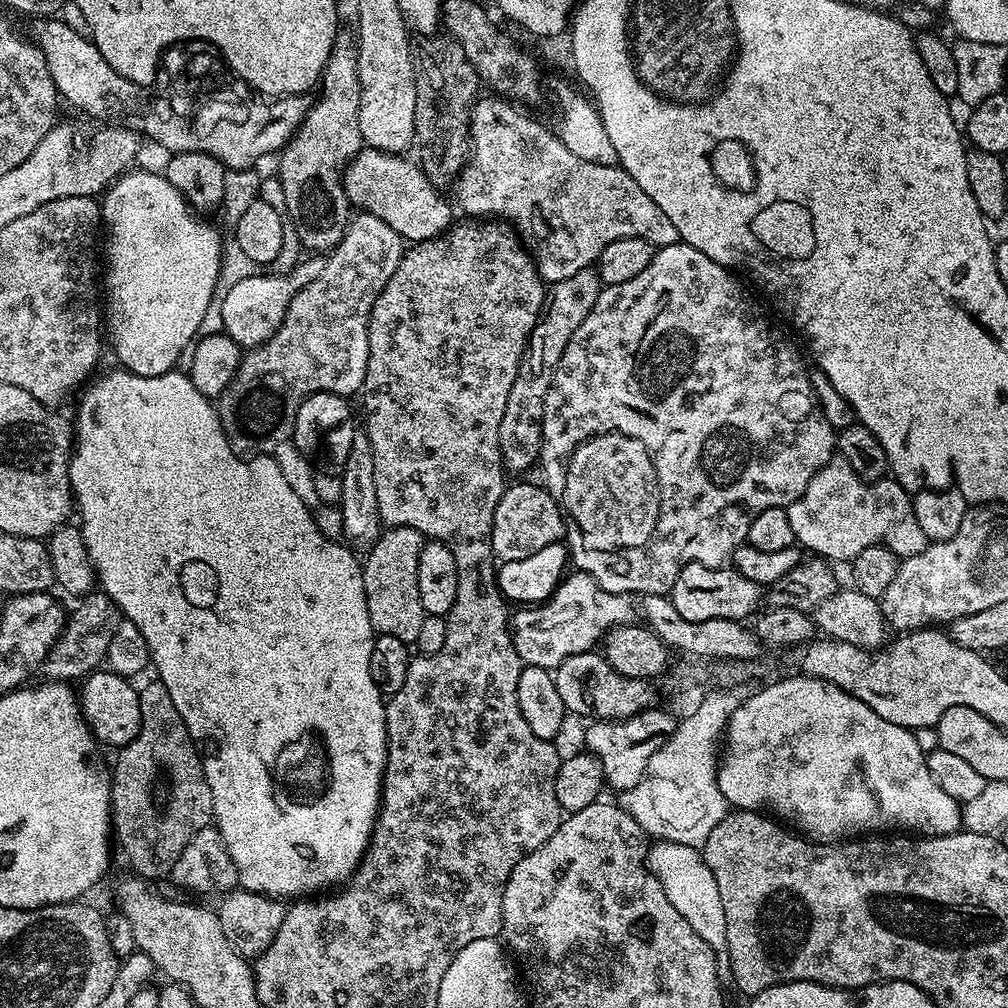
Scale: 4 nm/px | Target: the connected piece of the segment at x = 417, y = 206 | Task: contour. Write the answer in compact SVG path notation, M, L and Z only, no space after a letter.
M367 146L361 147L360 153L344 169L344 189L348 195L349 205L360 212L374 214L374 218L382 218L382 222L386 222L386 226L394 229L400 235L400 239L405 242L432 240L435 236L444 235L454 224L453 205L451 203L448 205L444 201L444 194L432 185L419 163L411 164L410 161L403 159L406 158L400 154L382 152Z

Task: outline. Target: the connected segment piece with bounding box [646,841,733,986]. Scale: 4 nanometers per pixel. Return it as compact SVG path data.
M655 841L648 849L647 866L656 875L662 890L666 890L666 898L670 898L670 906L690 922L690 930L710 946L716 955L716 969L721 985L733 983L730 966L730 950L726 942L726 910L722 907L722 898L718 894L718 882L714 882L714 874L710 866L706 866L703 853L693 845Z

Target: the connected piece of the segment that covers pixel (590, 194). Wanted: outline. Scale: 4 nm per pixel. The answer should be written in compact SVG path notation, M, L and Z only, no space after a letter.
M495 94L481 95L476 103L472 105L470 155L468 163L464 165L464 169L461 170L454 181L457 200L455 200L455 203L458 205L458 208L458 203L460 203L461 210L468 215L465 217L499 218L501 221L514 226L515 231L521 237L532 236L533 242L536 243L536 248L534 247L536 269L545 285L550 286L554 282L562 282L562 278L571 278L573 274L578 274L578 270L593 267L597 263L600 251L608 246L610 242L615 242L620 238L642 238L656 248L665 248L680 240L680 235L674 227L674 222L670 222L670 218L666 218L666 214L662 214L662 206L658 206L658 202L654 202L654 198L650 198L650 194L646 194L646 190L642 190L642 186L638 186L638 182L634 182L634 178L630 178L630 174L626 174L623 168L619 166L598 166L594 162L586 162L582 158L578 158L578 154L570 154L570 150L566 150L566 146L554 135L551 127L546 128L532 117L527 116L526 113L519 112L516 108L519 107L515 103L509 102L507 99Z

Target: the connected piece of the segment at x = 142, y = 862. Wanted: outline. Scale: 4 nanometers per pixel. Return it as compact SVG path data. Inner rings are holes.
M153 679L153 684L139 689L141 702L141 729L137 737L121 747L115 754L116 765L111 765L112 778L112 822L114 840L120 843L124 856L135 875L149 881L157 882L169 875L178 861L183 848L203 828L213 823L214 798L210 794L210 782L206 782L204 762L197 741L192 739L178 706L170 702L166 686Z

